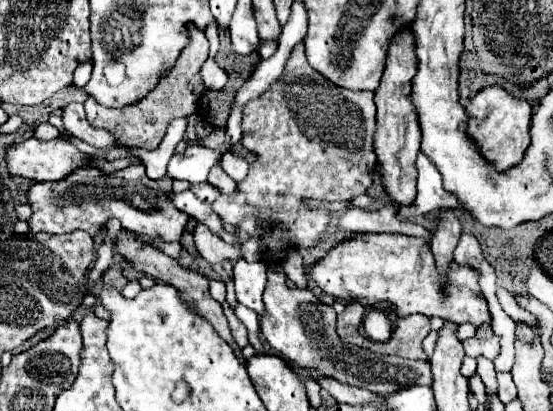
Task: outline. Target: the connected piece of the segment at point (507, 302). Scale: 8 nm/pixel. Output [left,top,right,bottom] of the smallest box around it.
[497,288,537,328]

